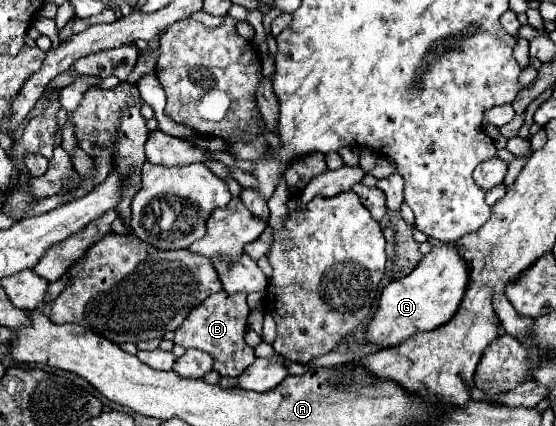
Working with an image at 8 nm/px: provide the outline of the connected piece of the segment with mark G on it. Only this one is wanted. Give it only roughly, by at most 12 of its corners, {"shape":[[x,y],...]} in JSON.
{"shape":[[434,246],[380,294],[366,344],[394,348],[446,324],[468,264]]}

